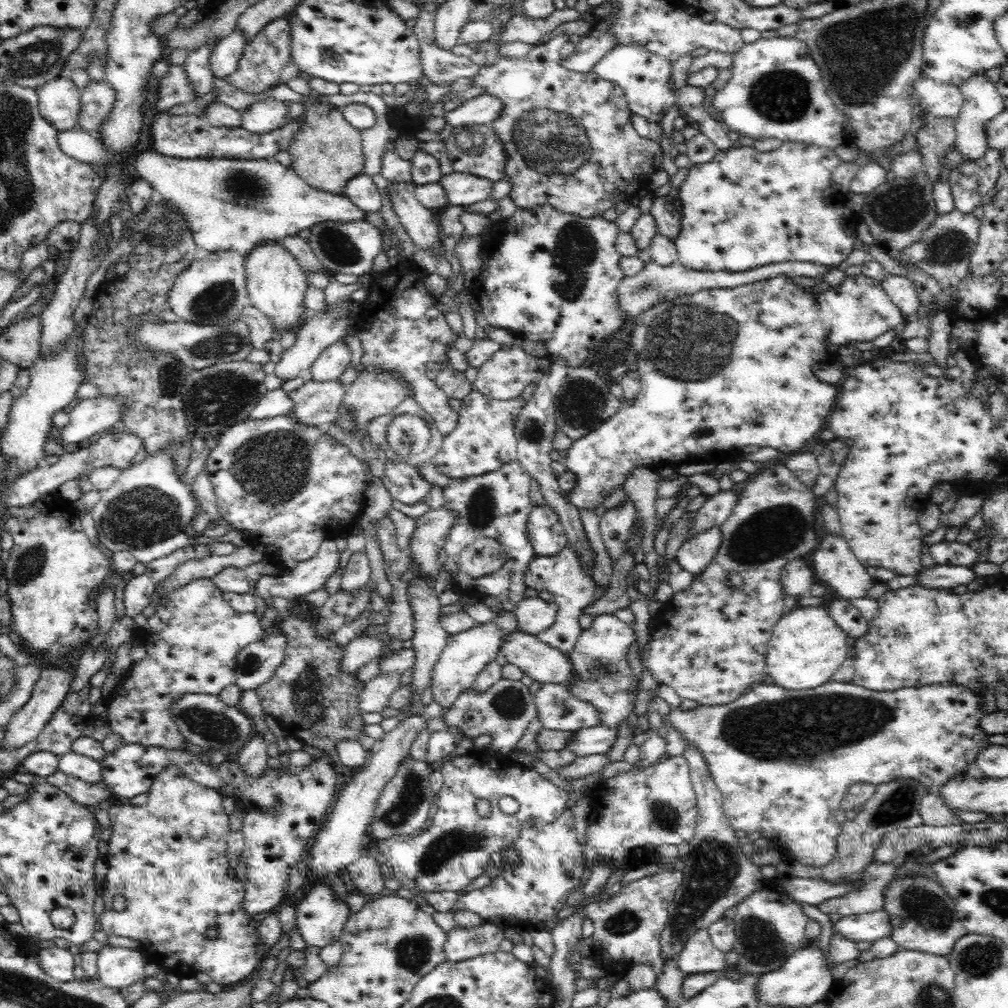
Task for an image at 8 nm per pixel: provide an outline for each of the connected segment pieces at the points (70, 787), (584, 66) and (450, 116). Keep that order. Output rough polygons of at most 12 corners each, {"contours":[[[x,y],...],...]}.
{"contours":[[[57,770],[44,779],[86,808],[114,801],[103,784],[87,784]],[[590,30],[560,58],[566,70],[588,74],[616,46],[612,33]],[[482,93],[444,111],[452,128],[490,125],[502,101]]]}

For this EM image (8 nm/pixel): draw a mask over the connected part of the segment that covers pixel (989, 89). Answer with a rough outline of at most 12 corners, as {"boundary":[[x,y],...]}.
{"boundary":[[978,70],[958,87],[955,147],[984,156],[984,124],[1005,109],[996,84]]}

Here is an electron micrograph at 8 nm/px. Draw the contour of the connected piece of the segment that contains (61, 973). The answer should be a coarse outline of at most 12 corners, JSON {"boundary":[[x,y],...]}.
{"boundary":[[51,944],[36,953],[40,968],[60,982],[74,979],[74,954]]}

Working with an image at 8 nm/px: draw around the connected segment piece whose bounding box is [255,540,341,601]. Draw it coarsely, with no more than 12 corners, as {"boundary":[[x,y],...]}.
{"boundary":[[334,540],[278,576],[262,576],[255,592],[263,599],[297,601],[322,589],[338,569]]}

